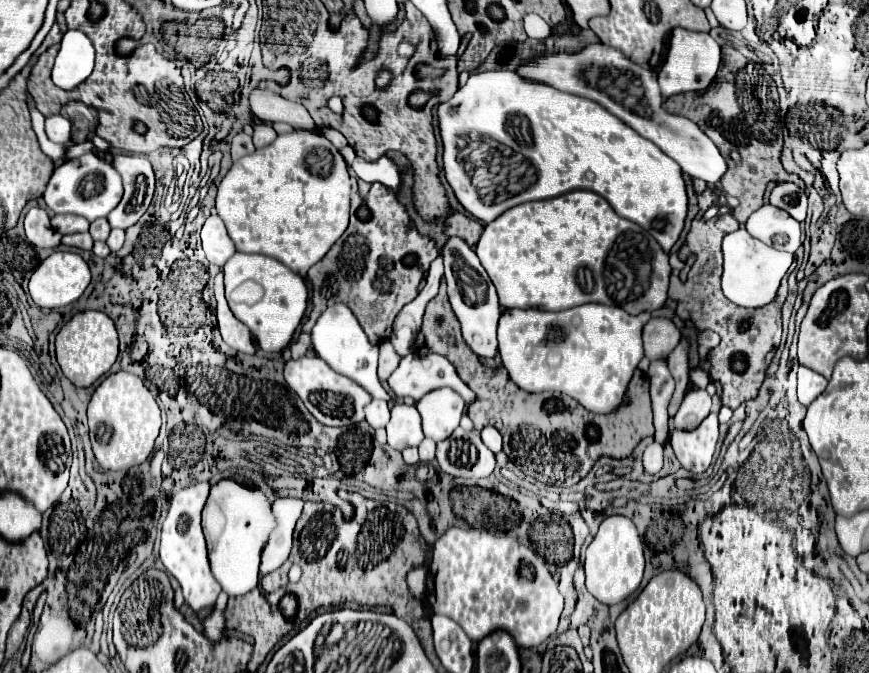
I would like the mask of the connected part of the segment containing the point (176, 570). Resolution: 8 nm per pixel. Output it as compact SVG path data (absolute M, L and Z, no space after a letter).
M197 483L175 493L169 501L171 503L169 513L161 529L161 561L167 573L171 573L179 581L183 589L183 597L195 613L199 613L205 607L211 607L217 595L221 593L221 587L217 585L209 569L207 545L201 531L201 509L205 505L207 495L209 495L209 483Z

